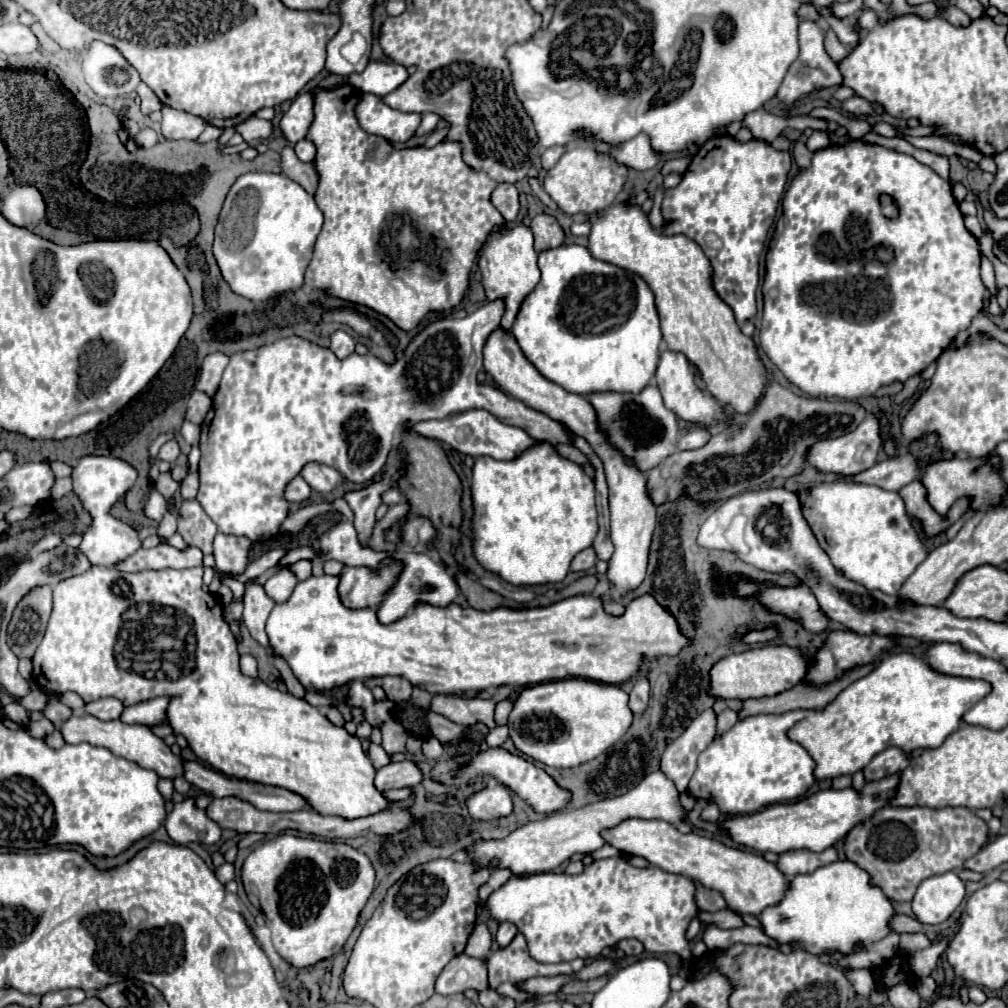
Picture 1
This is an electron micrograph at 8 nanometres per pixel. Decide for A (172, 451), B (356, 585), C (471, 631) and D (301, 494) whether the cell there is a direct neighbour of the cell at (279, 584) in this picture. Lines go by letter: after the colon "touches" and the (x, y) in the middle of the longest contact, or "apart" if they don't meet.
A: apart
B: apart
C: touches (290, 595)
D: apart

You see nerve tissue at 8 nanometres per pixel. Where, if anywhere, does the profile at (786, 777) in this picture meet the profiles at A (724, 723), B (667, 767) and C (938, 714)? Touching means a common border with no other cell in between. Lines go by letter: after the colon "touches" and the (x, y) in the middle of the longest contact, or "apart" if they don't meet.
A: touches (729, 728)
B: touches (696, 762)
C: touches (813, 761)

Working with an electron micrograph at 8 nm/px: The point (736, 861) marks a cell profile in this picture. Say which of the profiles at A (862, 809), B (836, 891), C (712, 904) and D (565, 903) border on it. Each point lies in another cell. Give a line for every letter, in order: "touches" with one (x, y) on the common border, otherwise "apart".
A: touches (753, 851)
B: touches (779, 902)
C: touches (716, 890)
D: touches (673, 873)

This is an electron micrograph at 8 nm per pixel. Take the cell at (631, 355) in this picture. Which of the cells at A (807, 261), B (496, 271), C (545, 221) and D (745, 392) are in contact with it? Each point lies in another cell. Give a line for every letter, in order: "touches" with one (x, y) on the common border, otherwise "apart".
A: apart
B: touches (529, 292)
C: touches (551, 247)
D: touches (639, 277)

